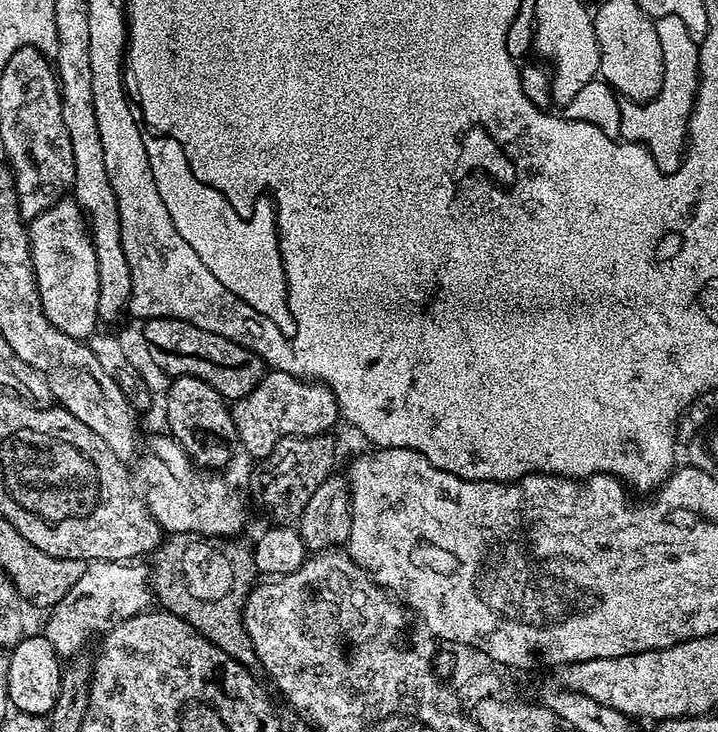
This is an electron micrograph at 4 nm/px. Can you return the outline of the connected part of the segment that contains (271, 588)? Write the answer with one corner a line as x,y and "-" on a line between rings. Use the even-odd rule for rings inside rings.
341,549
313,553
298,571
266,582
268,583
255,585
245,597
244,626
250,634
257,663
263,666
263,671
268,676
274,672
278,676
290,676
294,664
301,664
304,660
319,661
318,658
314,658
314,650
321,653
324,647
343,639
342,636
359,635
363,633
364,628
376,623
387,621
401,630
407,627
407,607
374,582
372,576
366,570
362,570
347,551

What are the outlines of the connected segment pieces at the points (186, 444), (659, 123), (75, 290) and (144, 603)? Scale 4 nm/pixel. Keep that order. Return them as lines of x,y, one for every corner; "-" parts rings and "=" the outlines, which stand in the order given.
177,376
166,394
164,414
167,431
186,450
197,467
222,470
228,465
240,444
233,411
229,403
213,387
197,376
=
662,17
655,21
659,45
662,46
662,59
668,80
664,80
662,92
652,108
638,108
634,102
620,100
621,137
628,144
641,144
654,158
658,170
672,176
683,164
686,157
686,141
690,136
692,111
698,99
699,86
699,44
690,38
685,23
679,18
=
66,198
29,221
32,270
43,313
70,338
87,341
98,332
100,319
100,267
92,235
75,199
=
93,560
81,571
78,582
49,611
44,635
56,654
71,658
83,653
91,636
99,637
112,625
126,618
134,618
139,612
149,611
154,593
150,583
150,572
140,562
119,560

